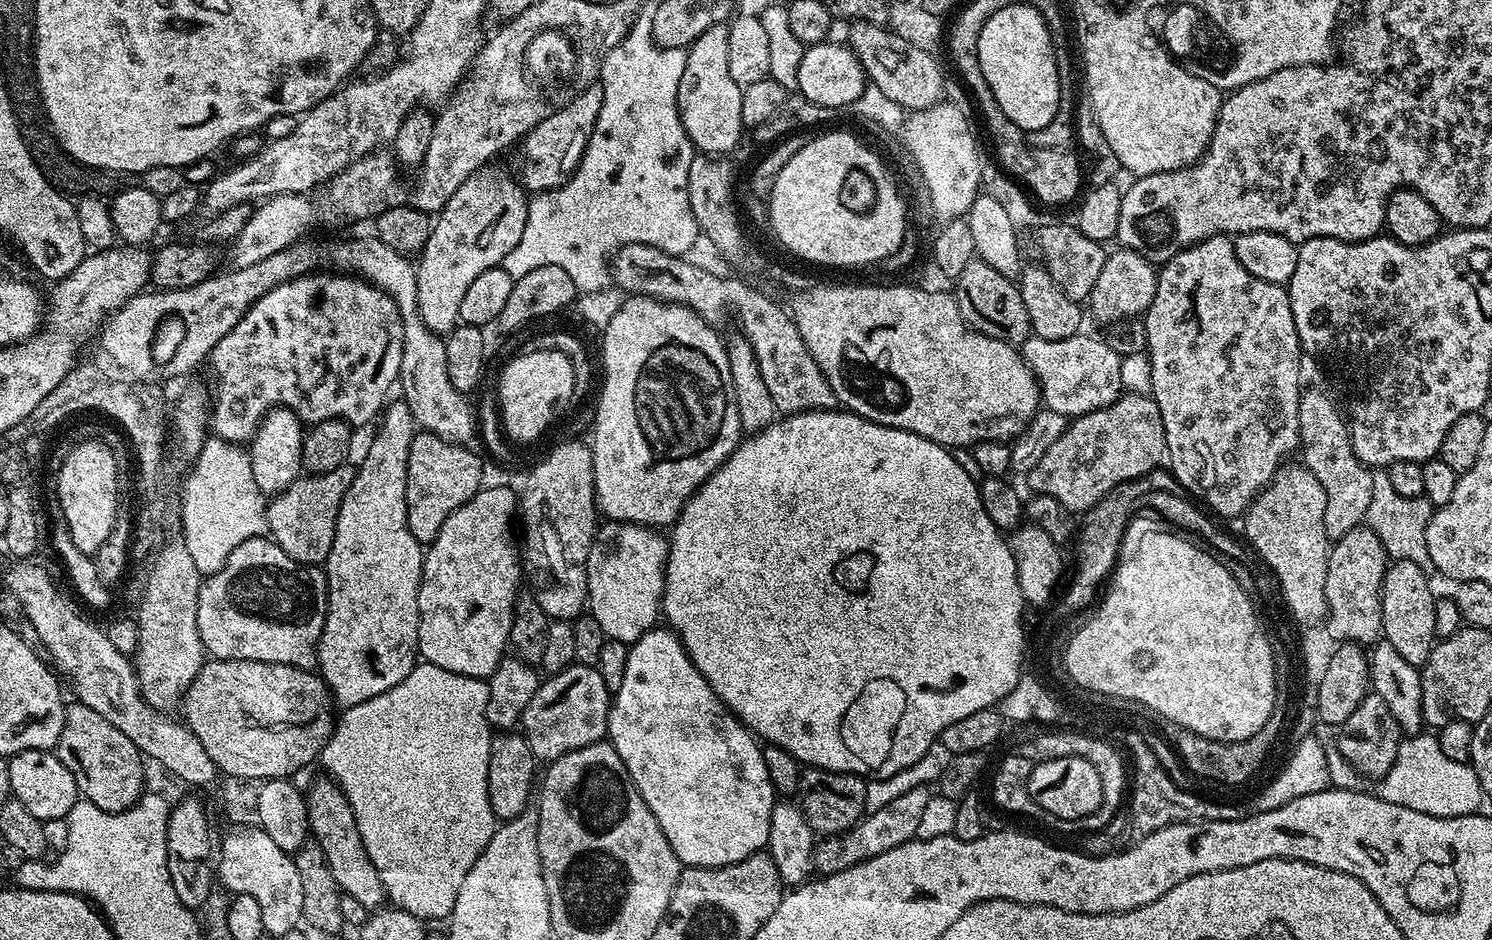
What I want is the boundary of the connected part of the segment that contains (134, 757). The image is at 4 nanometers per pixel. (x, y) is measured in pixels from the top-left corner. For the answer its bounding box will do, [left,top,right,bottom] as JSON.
[54,702,145,812]

